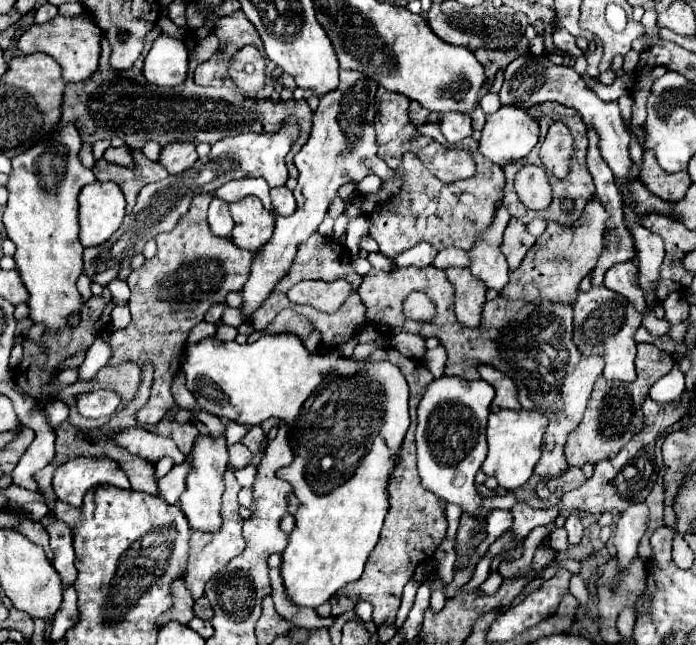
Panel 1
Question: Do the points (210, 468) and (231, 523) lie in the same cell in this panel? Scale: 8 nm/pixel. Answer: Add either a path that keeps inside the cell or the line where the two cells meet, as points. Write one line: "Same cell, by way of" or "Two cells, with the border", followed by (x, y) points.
Two cells, with the border (193, 530), (199, 532), (213, 533), (216, 532), (222, 526), (220, 509), (221, 498), (225, 491), (224, 473), (227, 471), (227, 468), (229, 468)

